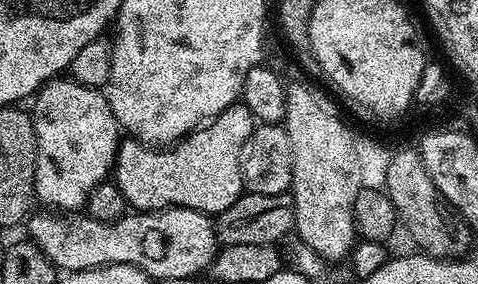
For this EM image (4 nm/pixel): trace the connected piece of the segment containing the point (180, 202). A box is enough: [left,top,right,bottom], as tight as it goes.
[113,102,255,214]

